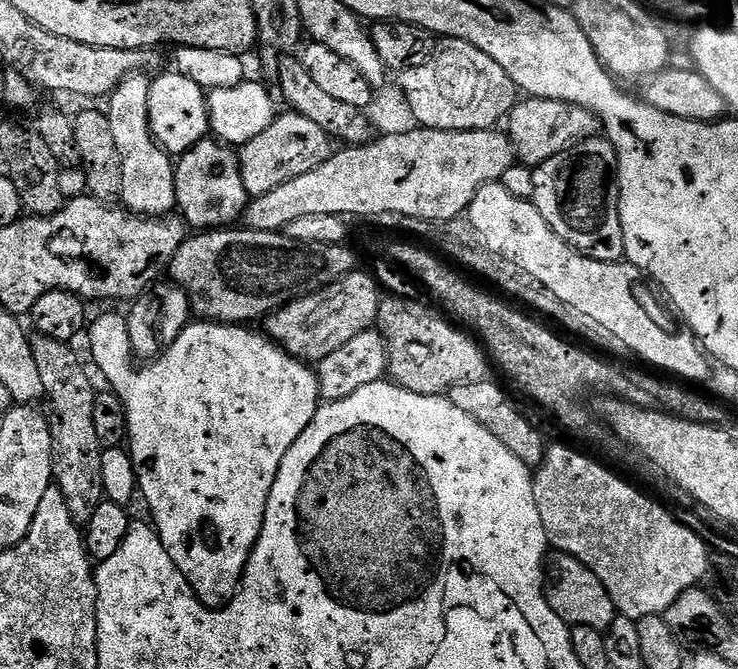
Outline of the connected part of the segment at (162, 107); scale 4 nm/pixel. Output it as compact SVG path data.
M175 70L167 71L152 80L150 94L147 96L147 112L156 143L169 156L179 158L209 135L208 98L198 82L190 82L190 78Z

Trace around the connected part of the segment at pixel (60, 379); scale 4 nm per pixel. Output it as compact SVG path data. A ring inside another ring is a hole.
M39 334L31 337L30 343L34 350L34 363L38 365L38 374L42 378L44 400L48 404L50 413L50 427L52 430L52 479L55 487L60 489L62 498L66 498L66 506L70 506L70 514L77 525L87 526L94 510L105 500L102 476L102 446L98 442L98 433L94 431L94 398L97 389L92 388L92 380L84 373L76 352L65 341L51 340Z

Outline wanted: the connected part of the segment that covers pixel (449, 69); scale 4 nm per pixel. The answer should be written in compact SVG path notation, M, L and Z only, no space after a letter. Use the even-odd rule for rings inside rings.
M449 39L441 43L438 50L433 51L430 59L422 66L414 66L414 70L399 73L398 85L404 92L410 110L414 112L419 127L433 128L434 130L454 130L455 132L469 132L470 130L492 130L496 124L505 119L508 113L518 102L518 89L510 74L490 58L478 46L465 40Z

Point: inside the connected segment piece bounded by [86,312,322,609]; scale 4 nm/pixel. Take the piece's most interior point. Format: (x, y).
(209, 420)

